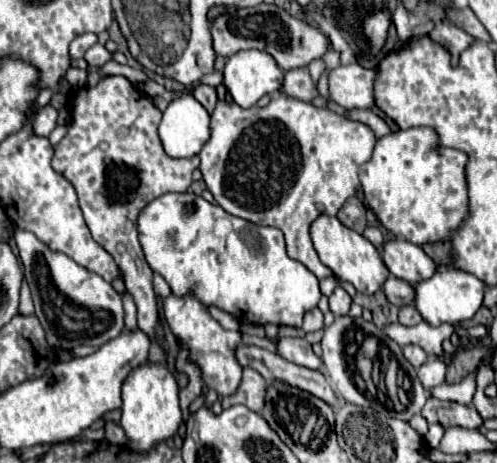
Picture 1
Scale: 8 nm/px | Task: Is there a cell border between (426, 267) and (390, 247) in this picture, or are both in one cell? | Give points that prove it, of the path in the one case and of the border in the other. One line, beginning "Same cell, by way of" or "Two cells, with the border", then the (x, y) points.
Same cell, by way of (412, 250)

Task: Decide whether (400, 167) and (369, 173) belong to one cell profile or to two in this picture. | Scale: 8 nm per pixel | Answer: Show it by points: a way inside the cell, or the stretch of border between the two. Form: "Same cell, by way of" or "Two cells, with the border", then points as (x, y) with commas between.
Same cell, by way of (387, 177)

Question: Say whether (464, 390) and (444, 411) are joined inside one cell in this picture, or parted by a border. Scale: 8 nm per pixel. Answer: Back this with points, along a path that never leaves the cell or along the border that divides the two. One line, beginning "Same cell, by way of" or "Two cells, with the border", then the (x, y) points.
Two cells, with the border (430, 395), (432, 397), (438, 398), (439, 400), (453, 401), (465, 406), (472, 405)

